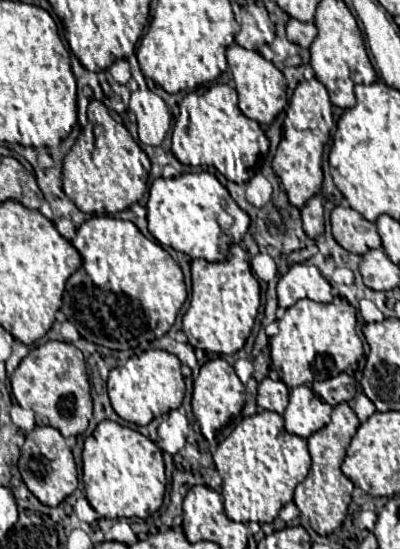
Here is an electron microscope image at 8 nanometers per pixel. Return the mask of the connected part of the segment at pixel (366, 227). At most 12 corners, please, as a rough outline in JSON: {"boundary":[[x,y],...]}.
{"boundary":[[348,205],[330,217],[334,239],[350,253],[380,249],[376,225]]}

